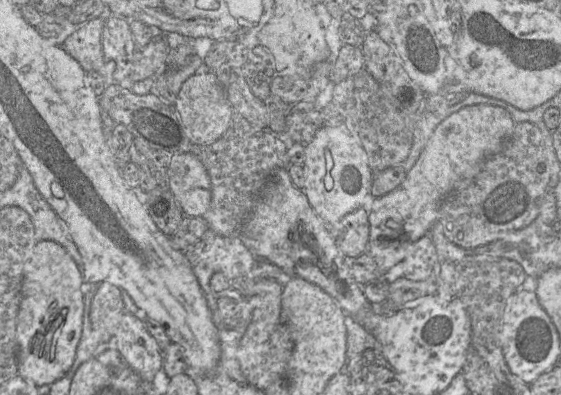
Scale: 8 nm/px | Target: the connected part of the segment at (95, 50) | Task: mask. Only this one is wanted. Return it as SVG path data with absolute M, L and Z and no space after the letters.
M105 16L95 18L71 32L63 41L61 47L86 71L99 73L105 82L105 87L114 83L112 74L115 70L113 61L105 62L101 36Z

